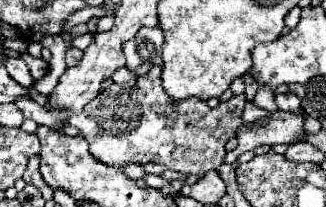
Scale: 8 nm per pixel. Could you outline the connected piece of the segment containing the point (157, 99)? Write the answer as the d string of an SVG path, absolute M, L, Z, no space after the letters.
M156 66L156 70L150 68L150 72L146 76L148 80L138 78L138 82L140 82L138 90L132 90L132 92L116 92L114 86L102 90L92 102L86 104L86 108L78 116L72 116L68 120L68 124L78 128L84 134L86 142L90 144L90 154L96 160L100 160L102 164L120 168L120 166L126 166L126 164L154 162L154 164L164 164L170 170L182 172L186 176L194 174L194 176L202 178L206 172L220 168L220 164L224 162L222 158L224 158L226 142L230 138L236 138L236 128L242 126L242 112L244 112L244 106L246 106L244 94L232 96L228 102L220 102L216 108L210 108L206 102L202 102L198 98L188 98L188 100L182 100L182 102L174 102L174 106L170 108L170 104L168 104L170 98L166 96L166 92L158 84L160 72L162 70L158 66Z

